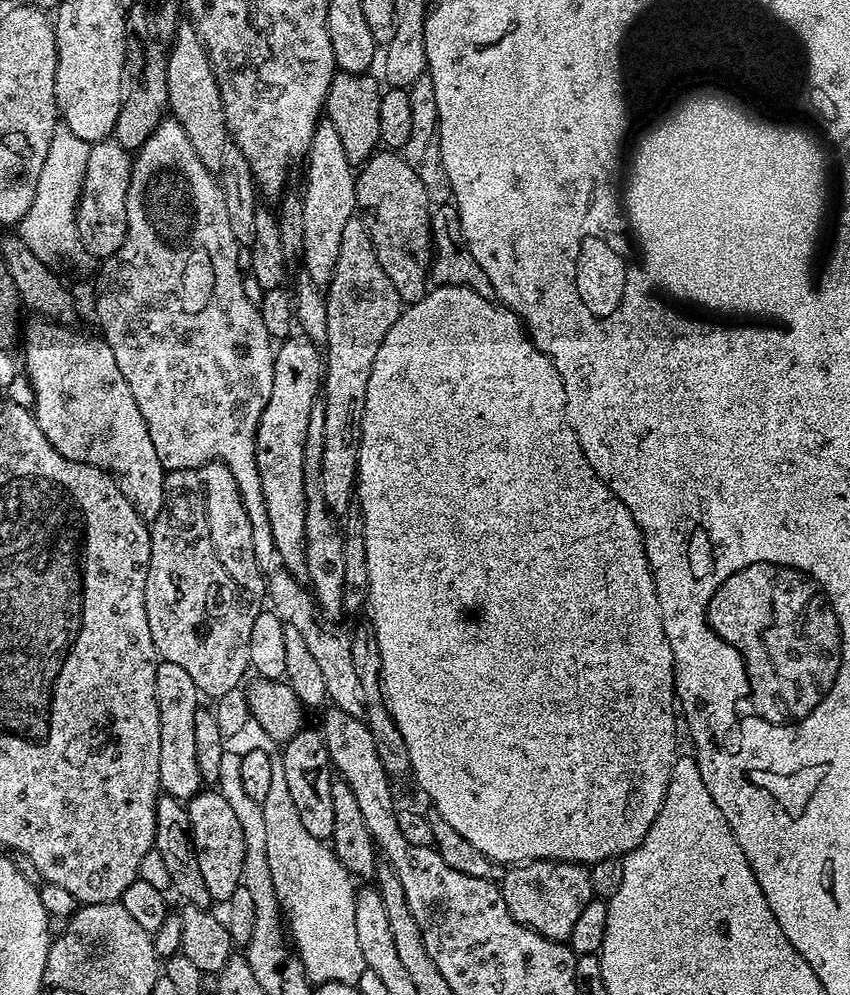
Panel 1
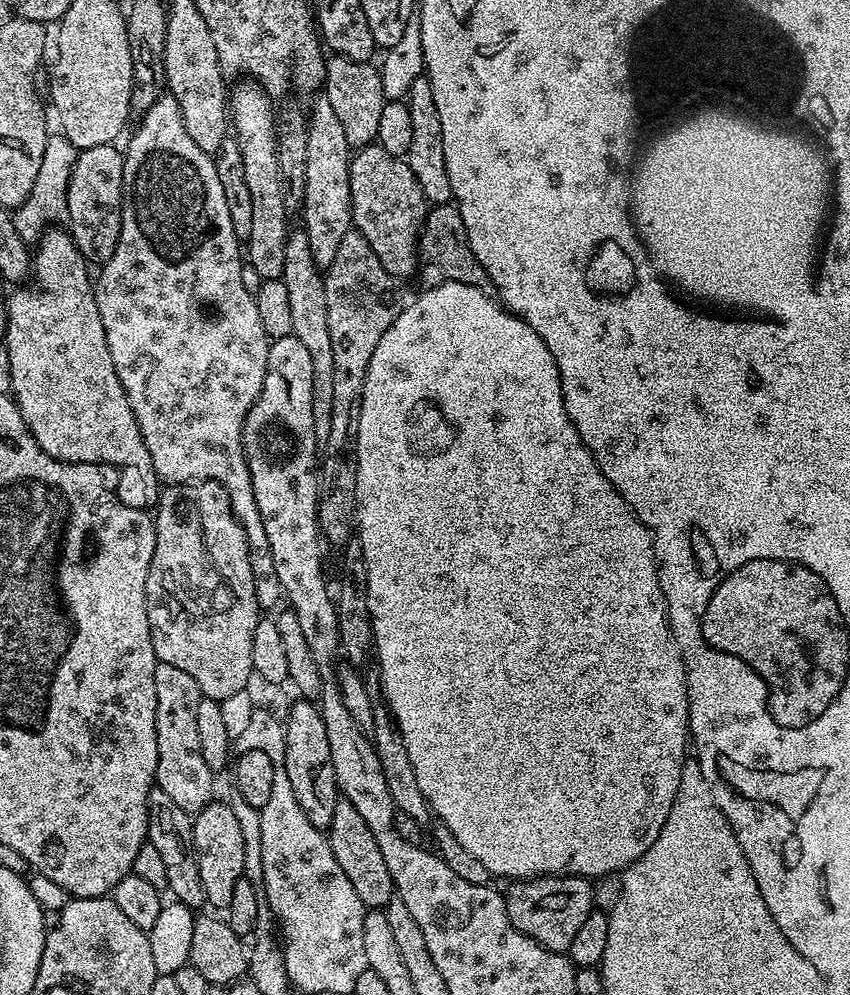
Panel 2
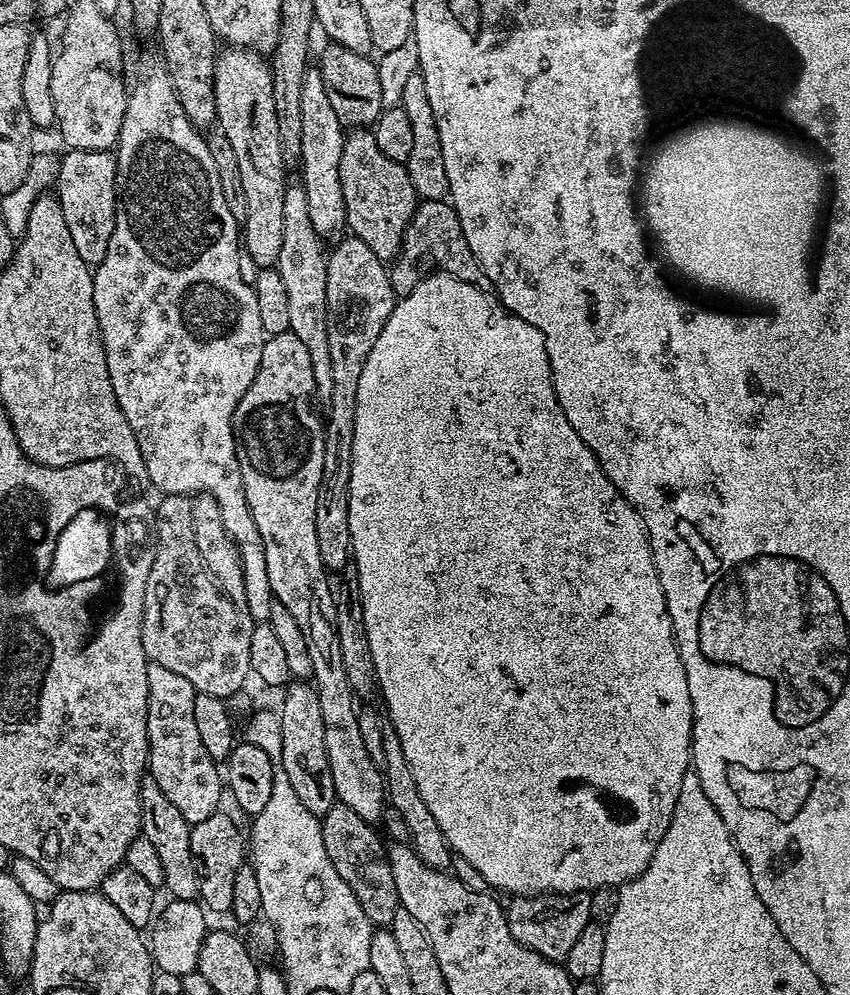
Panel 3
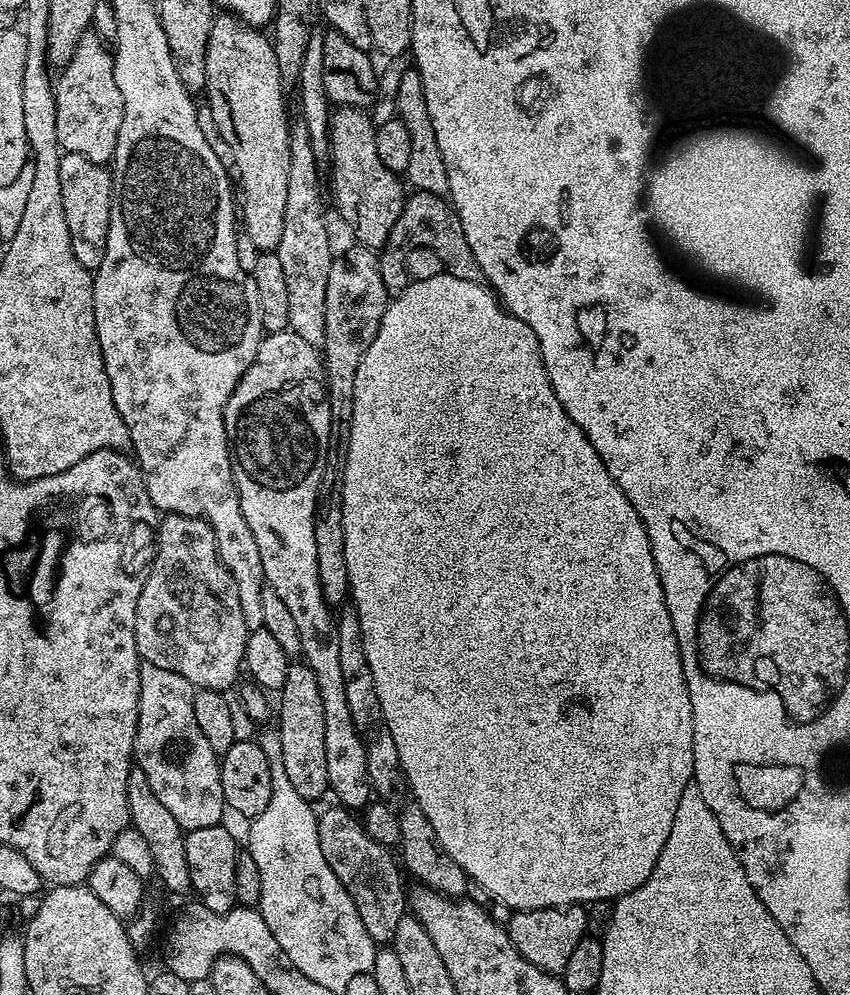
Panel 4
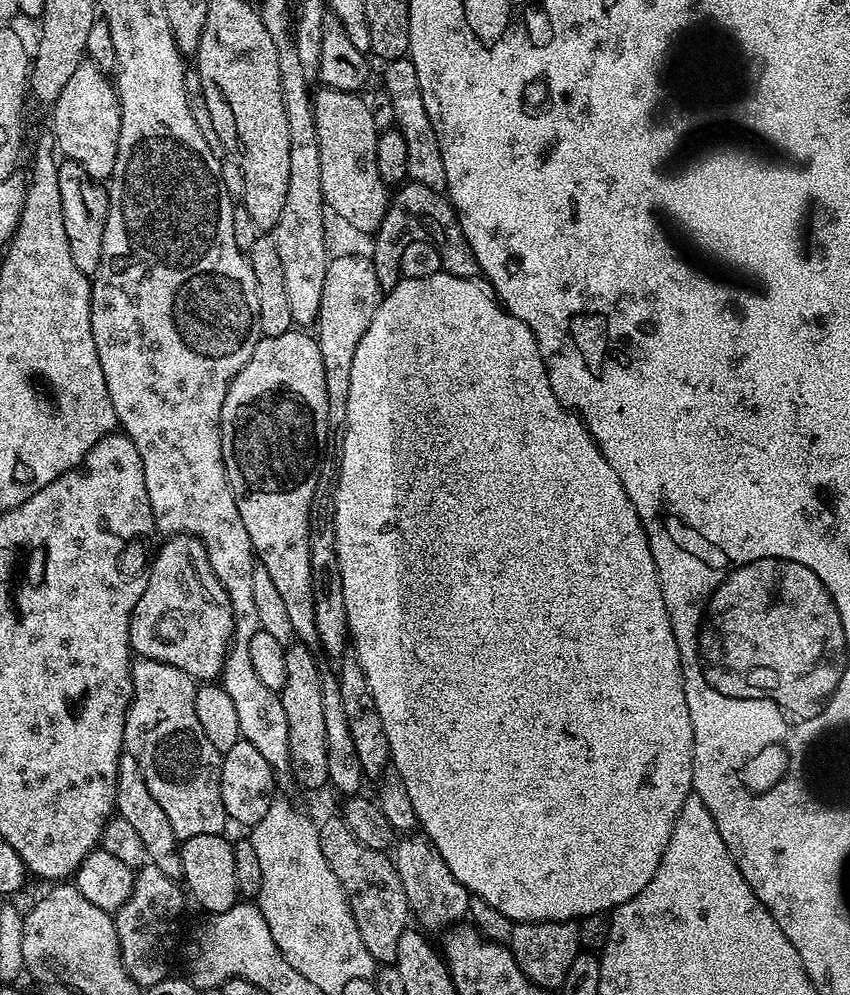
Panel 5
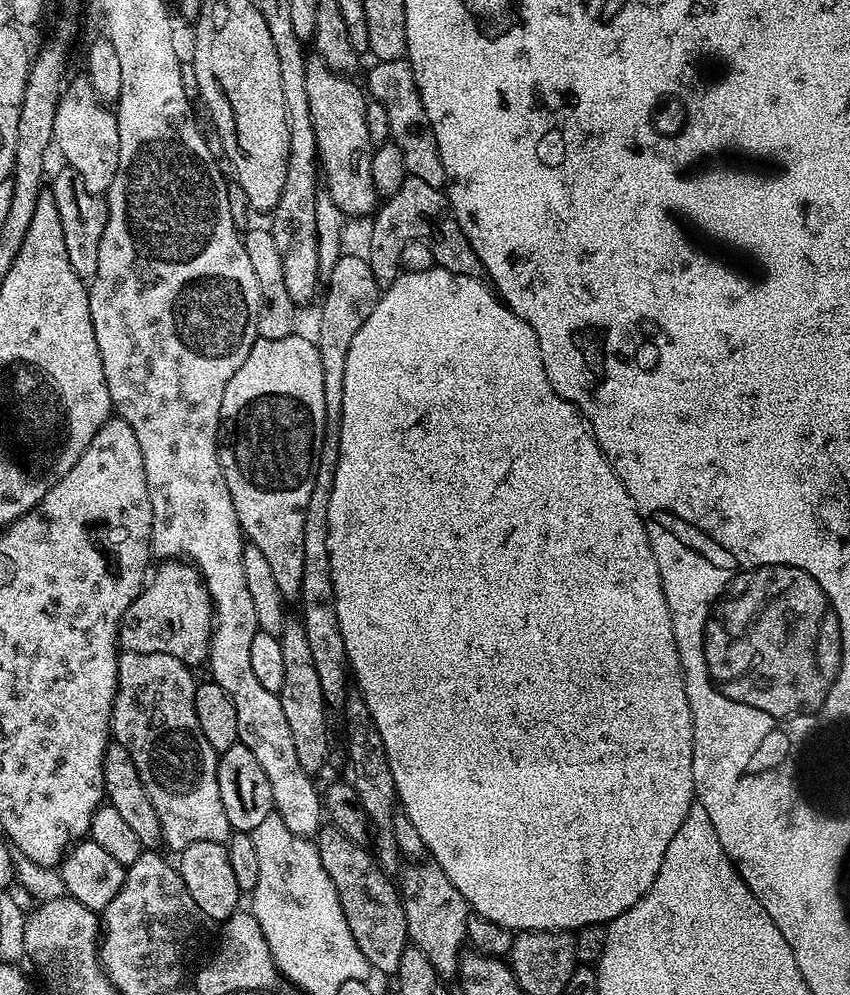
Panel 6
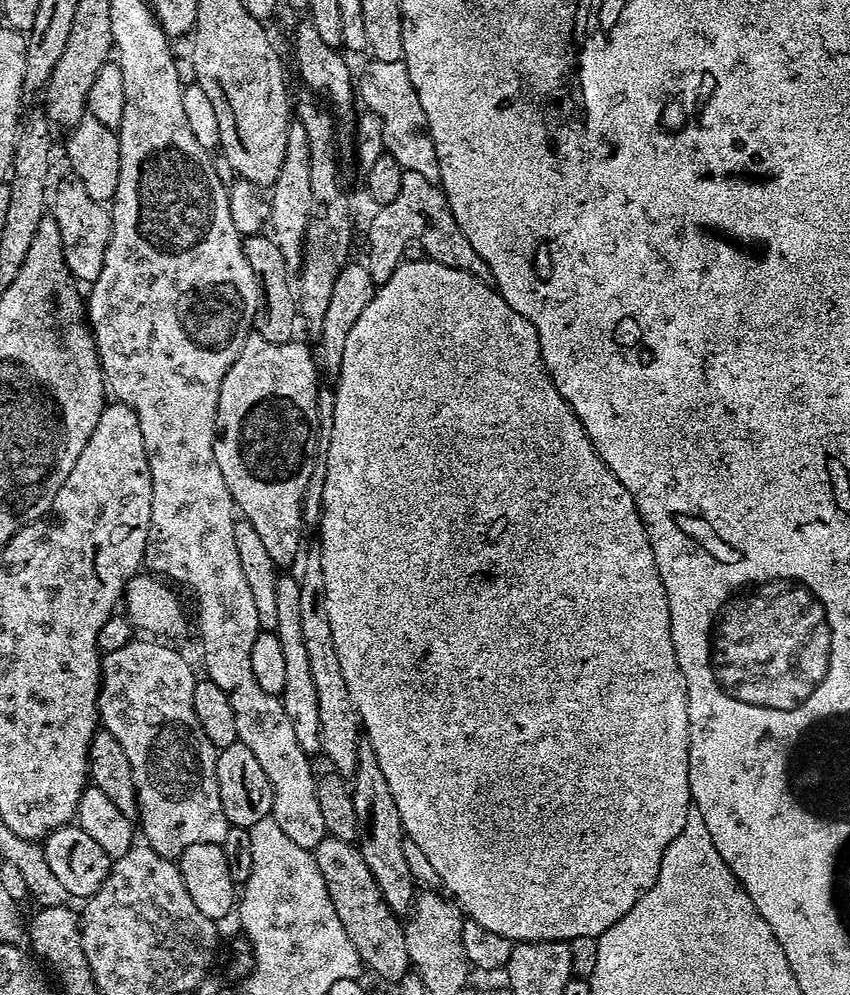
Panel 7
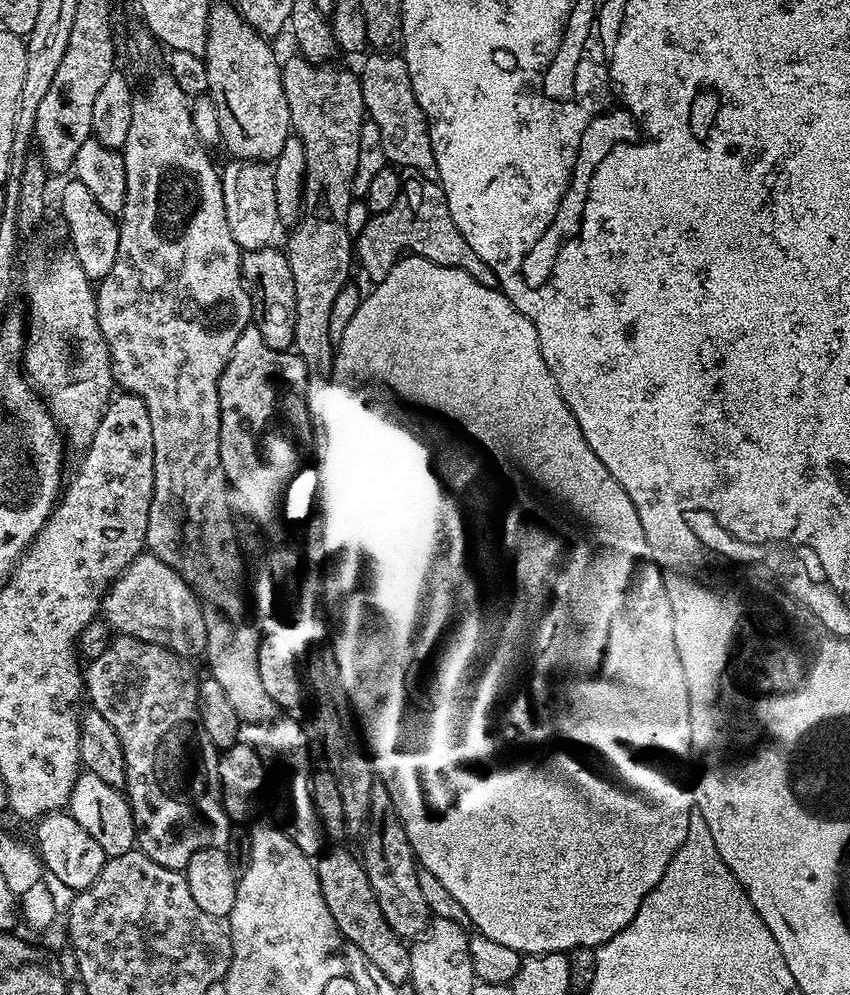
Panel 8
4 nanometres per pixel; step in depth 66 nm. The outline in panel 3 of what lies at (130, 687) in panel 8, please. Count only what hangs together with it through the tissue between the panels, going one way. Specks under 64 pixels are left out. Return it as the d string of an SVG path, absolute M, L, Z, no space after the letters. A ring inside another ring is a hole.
M149 663L148 681L150 682L150 698L148 699L148 717L146 718L146 734L148 735L148 767L147 775L158 782L162 794L182 810L182 818L186 818L189 826L198 822L206 822L221 807L222 772L217 761L206 754L206 746L202 746L202 737L198 735L198 725L194 722L194 698L197 690L182 678L182 674L174 674L174 670L166 670L166 666Z

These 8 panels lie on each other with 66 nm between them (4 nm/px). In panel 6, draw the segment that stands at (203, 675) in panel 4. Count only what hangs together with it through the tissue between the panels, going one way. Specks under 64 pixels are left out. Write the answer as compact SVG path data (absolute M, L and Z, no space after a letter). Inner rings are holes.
M165 560L159 565L160 569L151 573L145 587L141 588L138 598L134 598L132 605L120 623L118 644L126 652L145 652L146 654L170 654L170 658L178 658L189 666L203 665L208 658L208 643L212 641L212 599L204 578L196 565L179 560Z

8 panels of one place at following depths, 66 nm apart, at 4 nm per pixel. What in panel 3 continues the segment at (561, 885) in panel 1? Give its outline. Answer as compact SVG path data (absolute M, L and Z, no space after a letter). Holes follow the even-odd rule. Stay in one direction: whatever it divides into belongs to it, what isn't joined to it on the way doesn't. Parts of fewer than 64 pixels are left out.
M545 892L543 896L515 897L511 901L513 904L507 905L506 908L510 934L514 934L514 938L522 946L542 954L544 960L562 962L570 954L570 949L574 946L575 940L578 939L578 934L582 934L582 930L586 930L586 926L593 923L590 914L591 901L591 895L587 892Z

